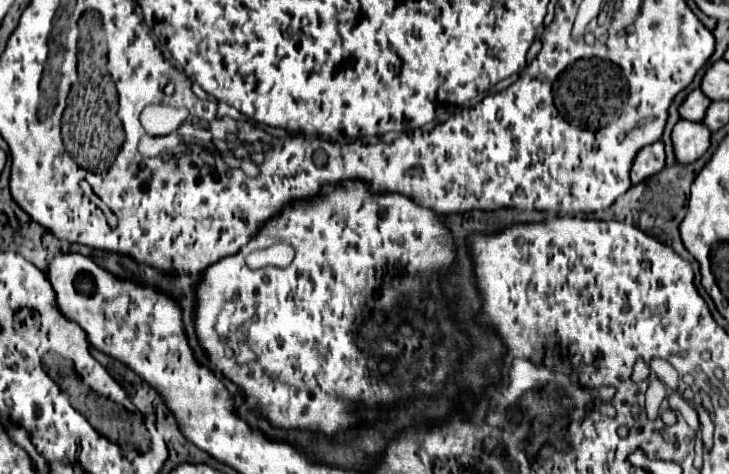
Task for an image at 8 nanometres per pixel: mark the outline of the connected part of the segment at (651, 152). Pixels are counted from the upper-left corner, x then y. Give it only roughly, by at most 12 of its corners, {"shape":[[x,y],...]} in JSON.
{"shape":[[664,143],[638,151],[630,179],[636,185],[664,169]]}

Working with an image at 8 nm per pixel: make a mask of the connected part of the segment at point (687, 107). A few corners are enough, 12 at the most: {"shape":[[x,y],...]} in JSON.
{"shape":[[700,89],[684,99],[680,117],[702,121],[712,101]]}

